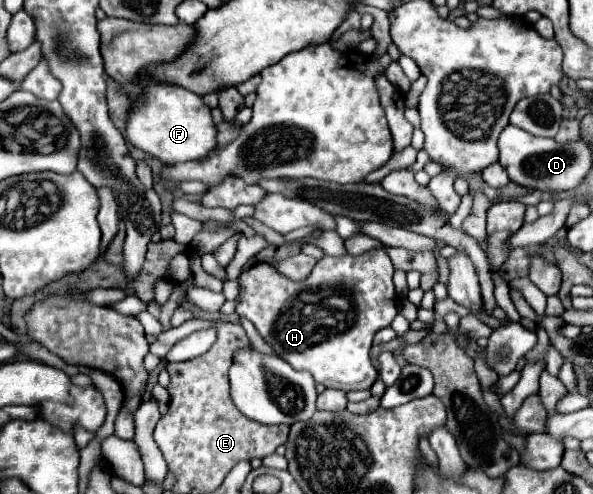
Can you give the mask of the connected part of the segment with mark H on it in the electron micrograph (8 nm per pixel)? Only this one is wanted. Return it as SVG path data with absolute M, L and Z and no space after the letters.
M382 247L358 257L322 257L302 281L288 279L268 263L256 263L240 275L244 295L236 313L254 323L276 355L294 369L310 371L316 383L342 391L370 389L378 379L370 361L372 337L398 314L392 273L394 265Z

